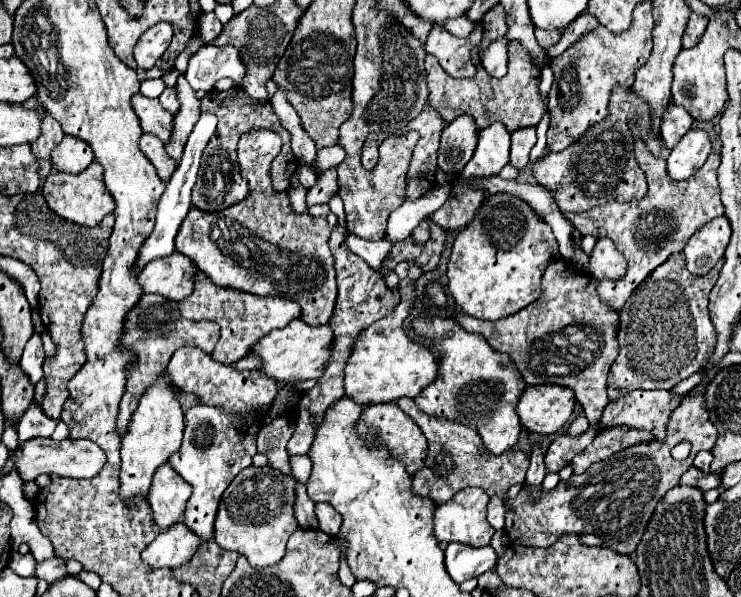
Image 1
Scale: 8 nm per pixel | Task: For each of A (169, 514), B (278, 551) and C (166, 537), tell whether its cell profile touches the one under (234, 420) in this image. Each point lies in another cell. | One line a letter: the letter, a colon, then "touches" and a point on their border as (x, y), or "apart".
A: touches (187, 482)
B: touches (238, 474)
C: touches (192, 530)

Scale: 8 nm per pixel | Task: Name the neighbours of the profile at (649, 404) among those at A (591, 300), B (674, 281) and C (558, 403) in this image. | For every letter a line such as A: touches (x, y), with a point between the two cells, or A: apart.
A: touches (602, 412)
B: touches (641, 388)
C: apart

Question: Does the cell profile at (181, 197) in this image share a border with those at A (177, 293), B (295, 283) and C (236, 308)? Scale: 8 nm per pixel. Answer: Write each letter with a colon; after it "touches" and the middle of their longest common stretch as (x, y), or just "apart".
A: touches (155, 259)
B: touches (178, 229)
C: apart

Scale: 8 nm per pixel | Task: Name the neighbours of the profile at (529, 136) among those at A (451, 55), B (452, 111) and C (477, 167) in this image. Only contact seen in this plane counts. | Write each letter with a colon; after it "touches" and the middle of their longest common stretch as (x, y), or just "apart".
A: apart
B: touches (523, 127)
C: touches (509, 147)

